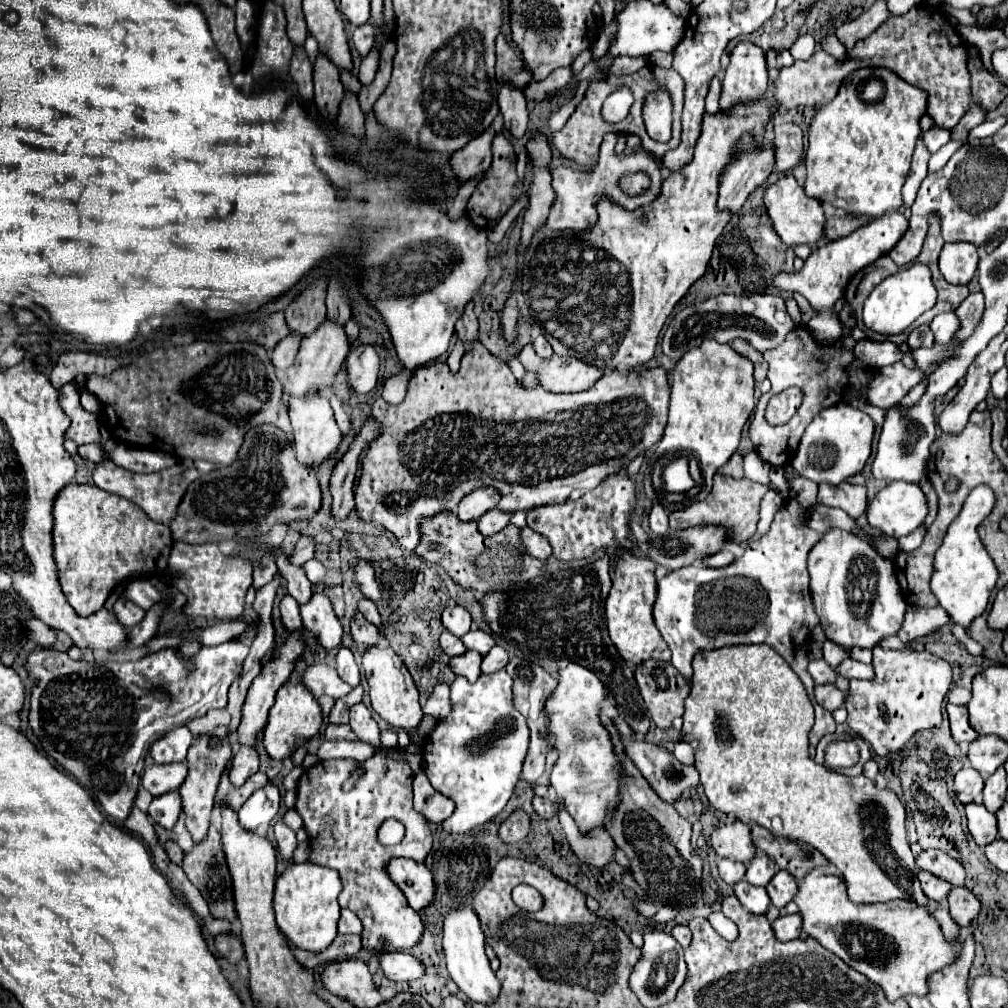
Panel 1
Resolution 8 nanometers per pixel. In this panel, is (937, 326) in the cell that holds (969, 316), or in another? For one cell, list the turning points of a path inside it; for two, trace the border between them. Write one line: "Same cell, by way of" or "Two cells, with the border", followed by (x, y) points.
Two cells, with the border (953, 345), (953, 341), (957, 338), (957, 335), (959, 335), (962, 329), (961, 318), (958, 318), (958, 315), (954, 311)

